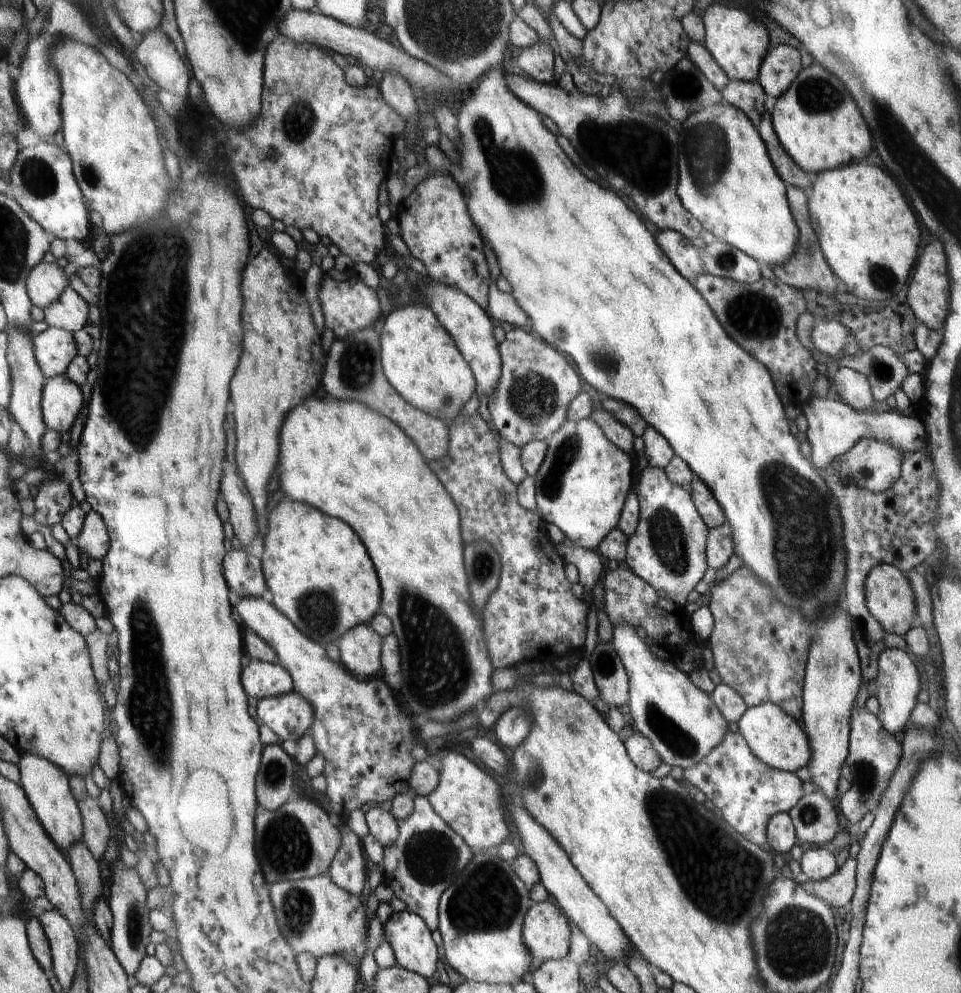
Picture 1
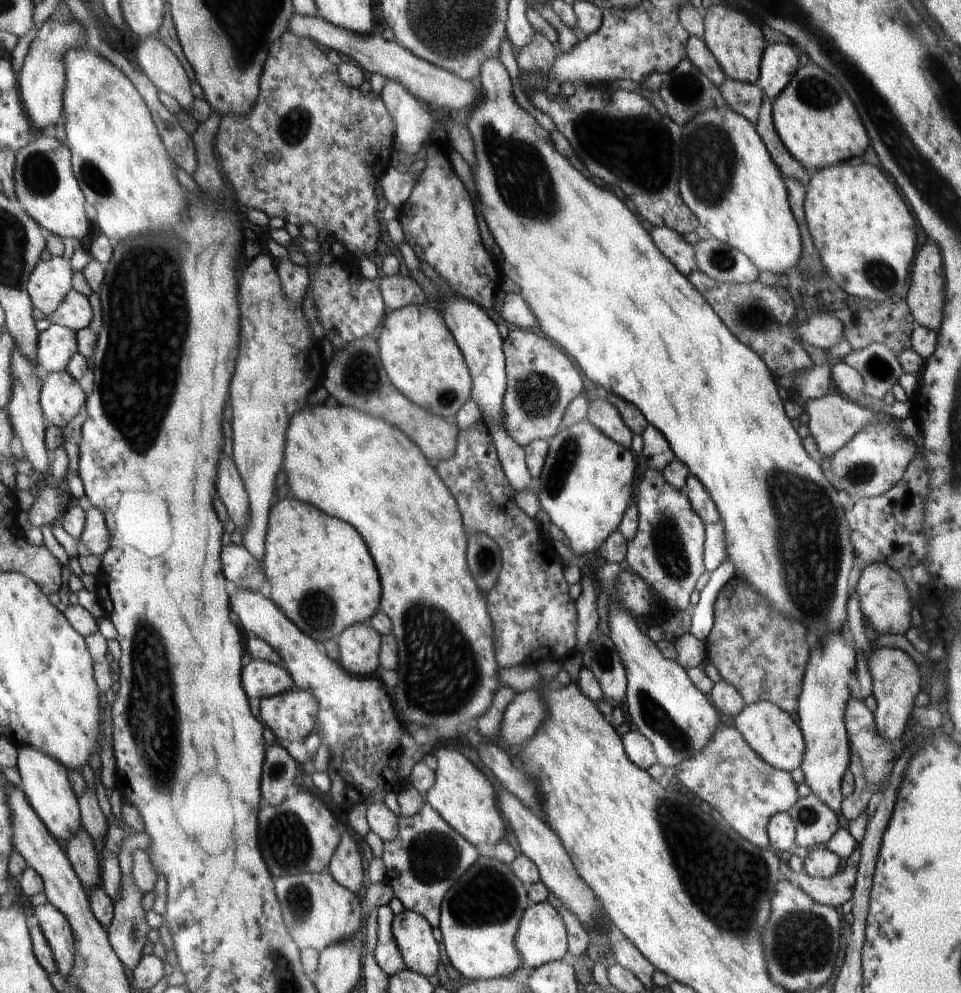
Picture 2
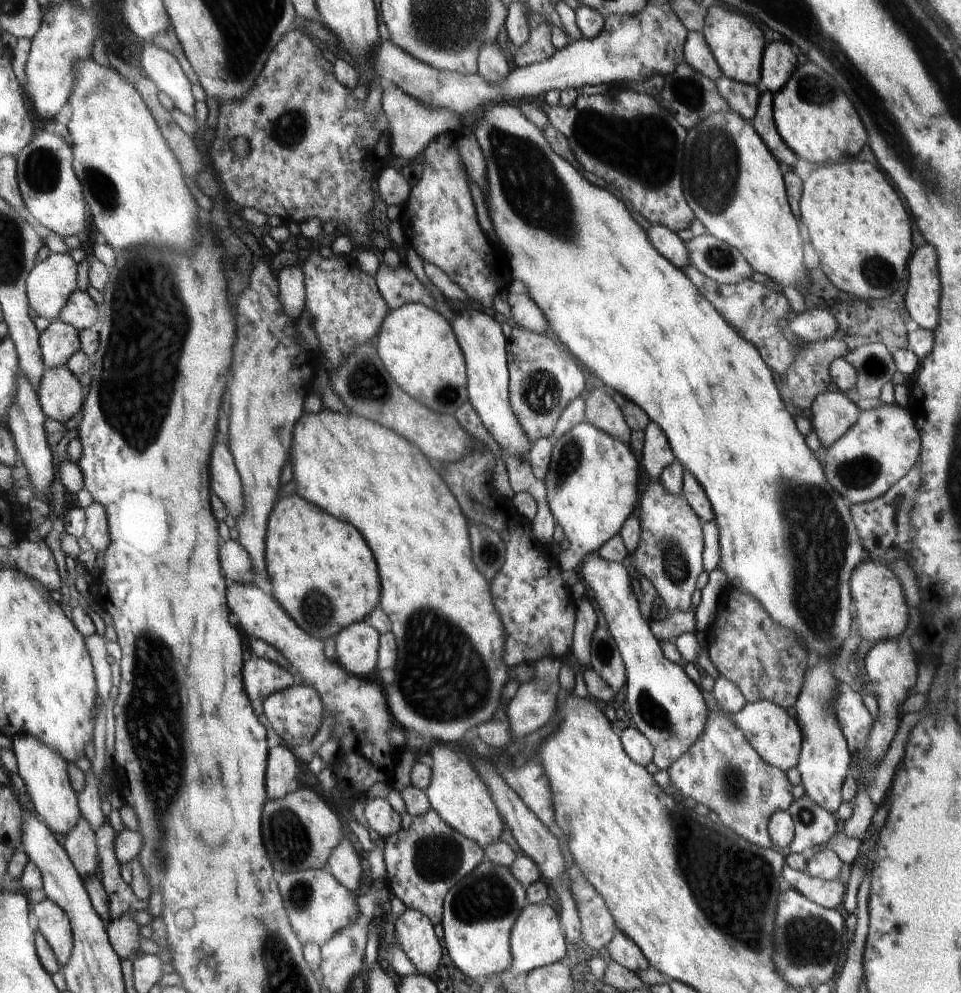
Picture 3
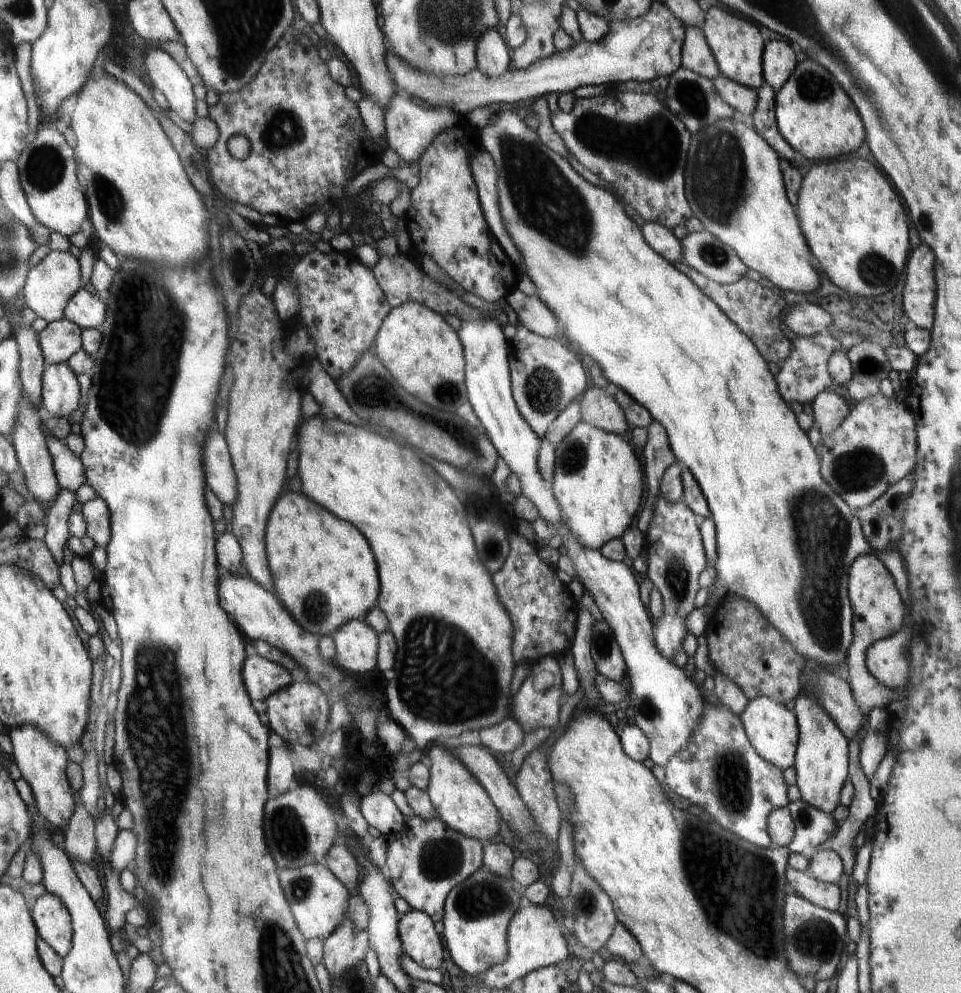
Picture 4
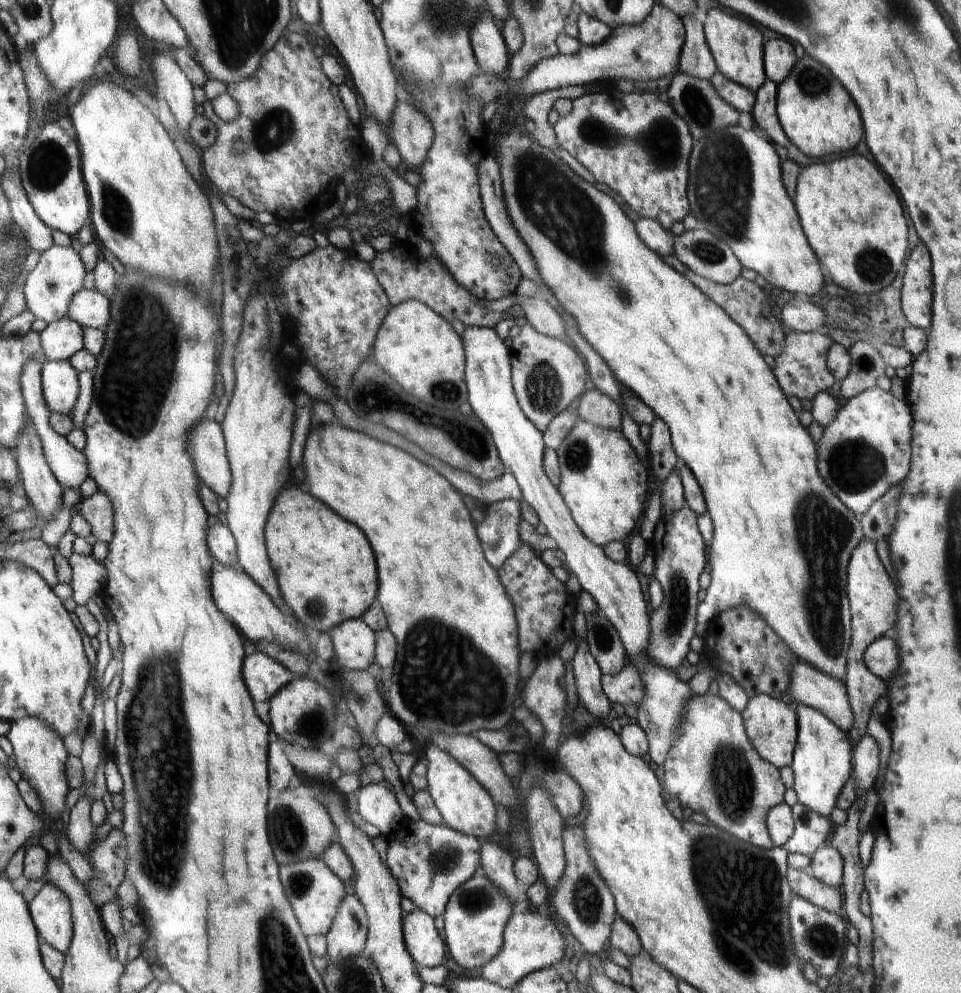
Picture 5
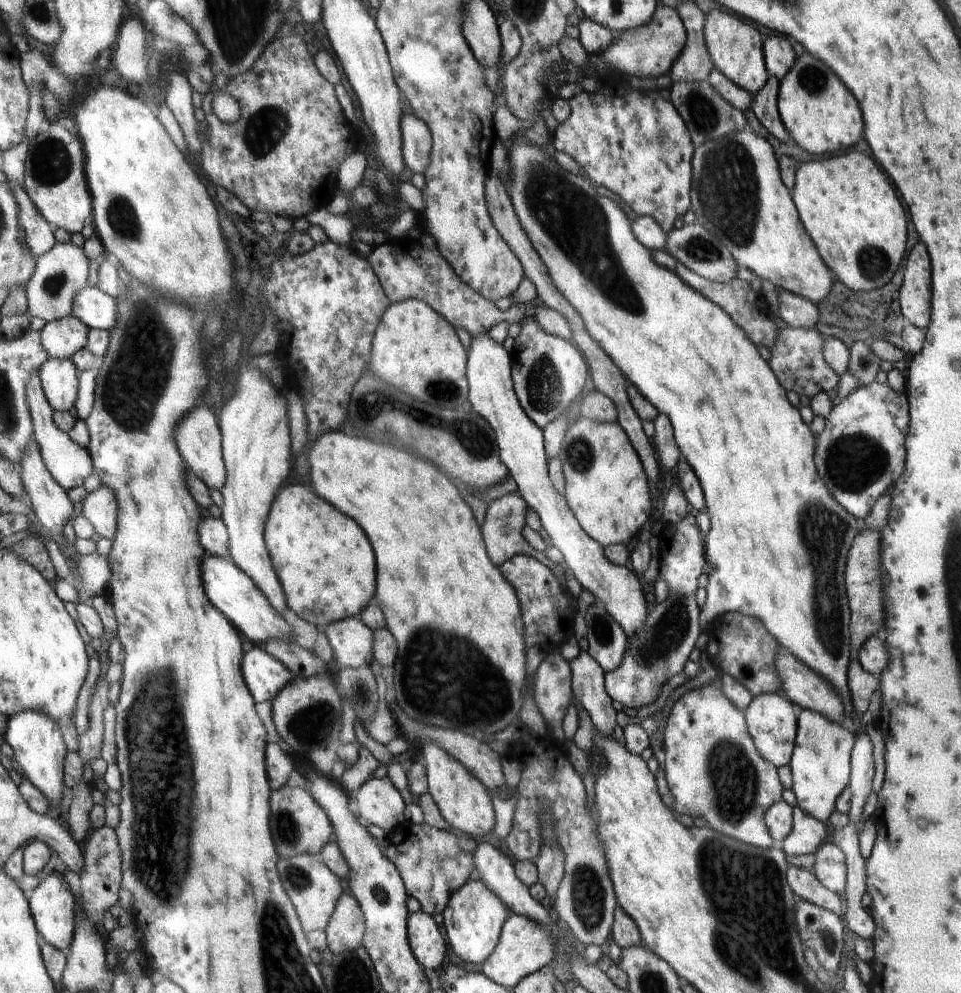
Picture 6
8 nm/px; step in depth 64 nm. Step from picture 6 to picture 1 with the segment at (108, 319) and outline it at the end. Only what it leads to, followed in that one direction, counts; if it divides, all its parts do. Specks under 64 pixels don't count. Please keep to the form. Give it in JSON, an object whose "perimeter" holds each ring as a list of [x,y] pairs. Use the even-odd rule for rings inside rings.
{"perimeter":[[[71,286],[62,298],[46,310],[45,322],[56,327],[78,333],[90,322],[90,304]]]}

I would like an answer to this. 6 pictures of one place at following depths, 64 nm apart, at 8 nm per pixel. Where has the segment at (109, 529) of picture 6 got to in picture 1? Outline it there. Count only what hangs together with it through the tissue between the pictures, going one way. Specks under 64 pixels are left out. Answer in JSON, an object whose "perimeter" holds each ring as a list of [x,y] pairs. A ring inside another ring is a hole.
{"perimeter":[[[100,512],[88,513],[86,524],[76,545],[82,548],[91,560],[104,560],[111,549],[112,536]]]}

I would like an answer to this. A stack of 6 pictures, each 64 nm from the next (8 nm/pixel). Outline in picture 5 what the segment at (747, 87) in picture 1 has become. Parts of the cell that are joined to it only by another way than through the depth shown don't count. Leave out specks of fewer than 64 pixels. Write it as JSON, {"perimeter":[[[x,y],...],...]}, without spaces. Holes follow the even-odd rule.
{"perimeter":[[[716,71],[709,80],[718,94],[739,113],[748,116],[753,109],[755,103],[755,93],[750,89],[732,82],[726,78],[720,71]]]}

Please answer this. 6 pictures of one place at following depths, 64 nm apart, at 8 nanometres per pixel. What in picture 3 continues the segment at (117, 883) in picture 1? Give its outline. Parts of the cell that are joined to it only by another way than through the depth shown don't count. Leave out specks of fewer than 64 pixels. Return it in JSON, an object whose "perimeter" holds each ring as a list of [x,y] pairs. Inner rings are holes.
{"perimeter":[[[128,910],[120,920],[113,920],[109,925],[110,942],[114,950],[122,960],[130,960],[140,948],[140,940],[144,937],[140,934],[141,924],[134,920],[136,910]]]}

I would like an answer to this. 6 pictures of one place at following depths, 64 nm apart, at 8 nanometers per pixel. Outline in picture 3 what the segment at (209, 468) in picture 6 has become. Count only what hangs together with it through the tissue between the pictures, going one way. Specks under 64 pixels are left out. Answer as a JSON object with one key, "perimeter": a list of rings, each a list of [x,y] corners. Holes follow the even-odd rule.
{"perimeter":[[[222,439],[214,450],[213,492],[218,494],[235,519],[245,513],[245,492],[233,450]]]}

